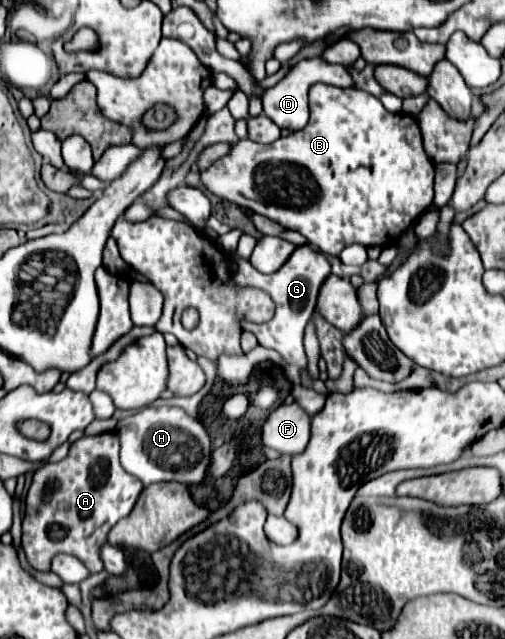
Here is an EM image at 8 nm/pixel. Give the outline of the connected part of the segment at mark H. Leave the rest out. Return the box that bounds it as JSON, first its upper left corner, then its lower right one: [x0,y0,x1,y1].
[117,406,211,488]

